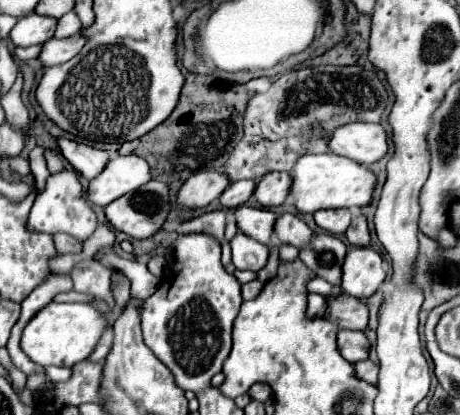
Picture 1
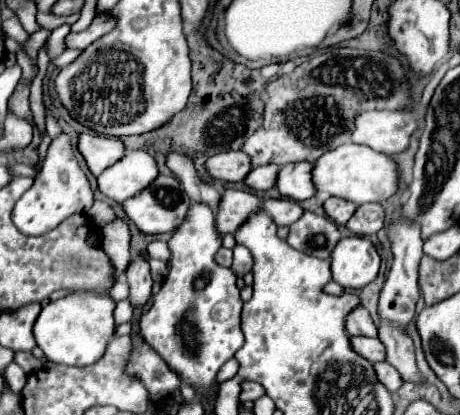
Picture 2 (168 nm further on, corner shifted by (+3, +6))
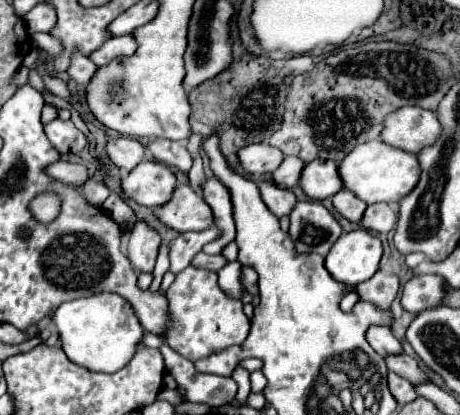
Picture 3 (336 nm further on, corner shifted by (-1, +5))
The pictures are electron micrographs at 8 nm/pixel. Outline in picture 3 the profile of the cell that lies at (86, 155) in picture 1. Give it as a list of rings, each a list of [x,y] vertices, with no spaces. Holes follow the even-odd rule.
[[[128,136],[110,138],[106,142],[106,152],[110,162],[118,166],[124,174],[144,160],[144,146],[136,138],[128,138]]]

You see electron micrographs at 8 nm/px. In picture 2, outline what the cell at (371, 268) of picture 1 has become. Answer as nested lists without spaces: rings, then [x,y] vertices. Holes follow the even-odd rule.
[[[360,235],[342,237],[330,253],[330,271],[344,289],[360,289],[368,285],[380,269],[380,255],[370,239]]]

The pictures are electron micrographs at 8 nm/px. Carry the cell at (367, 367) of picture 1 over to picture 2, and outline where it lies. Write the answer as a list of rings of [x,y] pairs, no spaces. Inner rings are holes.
[[[386,361],[382,363],[374,363],[374,369],[376,369],[376,375],[380,379],[380,383],[384,383],[384,387],[390,391],[390,393],[396,393],[400,387],[402,387],[402,377],[400,373]]]

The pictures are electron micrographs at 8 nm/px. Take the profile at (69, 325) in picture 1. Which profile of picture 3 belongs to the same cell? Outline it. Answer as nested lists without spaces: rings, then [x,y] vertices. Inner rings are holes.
[[[94,294],[64,302],[56,308],[52,320],[68,360],[92,372],[112,374],[124,368],[124,364],[130,362],[136,344],[144,336],[144,328],[140,326],[134,310],[118,294]]]

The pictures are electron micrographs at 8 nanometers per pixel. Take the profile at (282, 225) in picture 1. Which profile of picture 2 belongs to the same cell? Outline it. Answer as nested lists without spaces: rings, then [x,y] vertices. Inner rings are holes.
[[[264,199],[262,211],[266,211],[276,225],[286,225],[288,227],[296,219],[300,219],[300,213],[304,209],[292,199]]]

